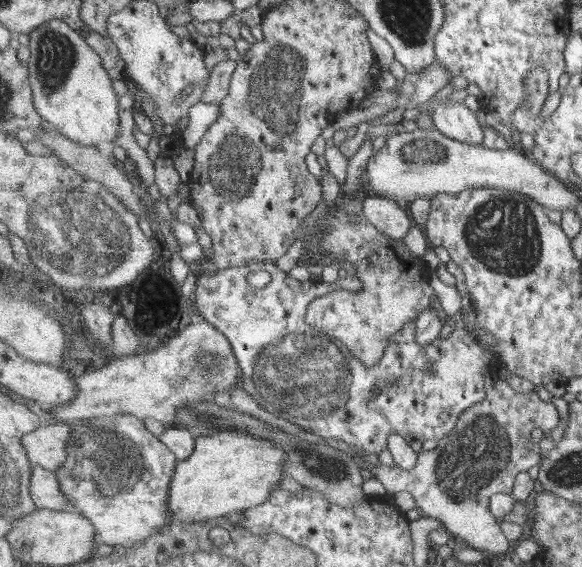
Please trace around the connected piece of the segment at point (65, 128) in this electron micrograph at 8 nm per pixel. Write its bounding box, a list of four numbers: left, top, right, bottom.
[27,20,121,146]

